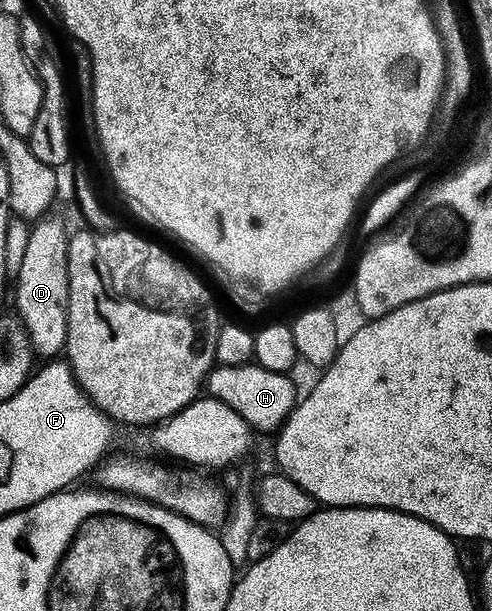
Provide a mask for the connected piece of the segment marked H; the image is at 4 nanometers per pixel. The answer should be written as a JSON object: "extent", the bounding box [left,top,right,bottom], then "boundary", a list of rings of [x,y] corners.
{"extent":[205,362,297,434],"boundary":[[[256,362],[241,365],[220,364],[212,367],[207,375],[205,392],[210,399],[225,402],[225,406],[236,412],[247,423],[248,428],[256,433],[275,434],[282,428],[297,403],[295,384],[290,378],[286,372],[267,370]]]}

